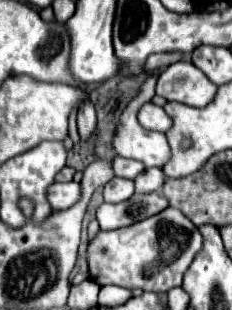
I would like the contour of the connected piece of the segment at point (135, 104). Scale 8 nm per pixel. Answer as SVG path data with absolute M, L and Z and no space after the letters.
M150 74L150 78L140 84L142 90L124 108L112 136L112 148L118 156L138 160L148 168L162 166L170 158L170 146L166 142L166 136L162 132L150 132L142 128L136 120L136 110L140 110L142 104L152 100L156 80L158 74Z

